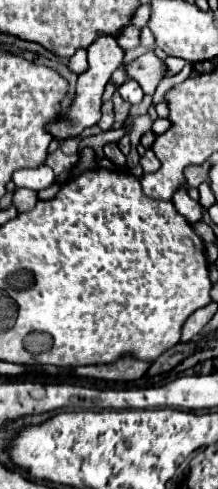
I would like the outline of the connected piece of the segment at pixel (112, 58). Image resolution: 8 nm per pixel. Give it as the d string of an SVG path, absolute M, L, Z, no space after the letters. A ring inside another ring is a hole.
M101 33L97 35L97 39L93 41L93 45L89 47L89 69L85 73L78 75L77 79L77 97L69 109L69 113L65 113L61 119L59 119L59 125L53 125L51 127L51 133L55 133L55 139L67 139L75 133L79 133L81 129L85 127L91 127L91 125L97 125L99 119L101 119L101 95L103 95L103 89L105 89L105 83L111 79L113 71L123 63L123 49L117 45L117 39L113 35L107 35L107 33ZM77 117L77 125L71 125L69 119Z

